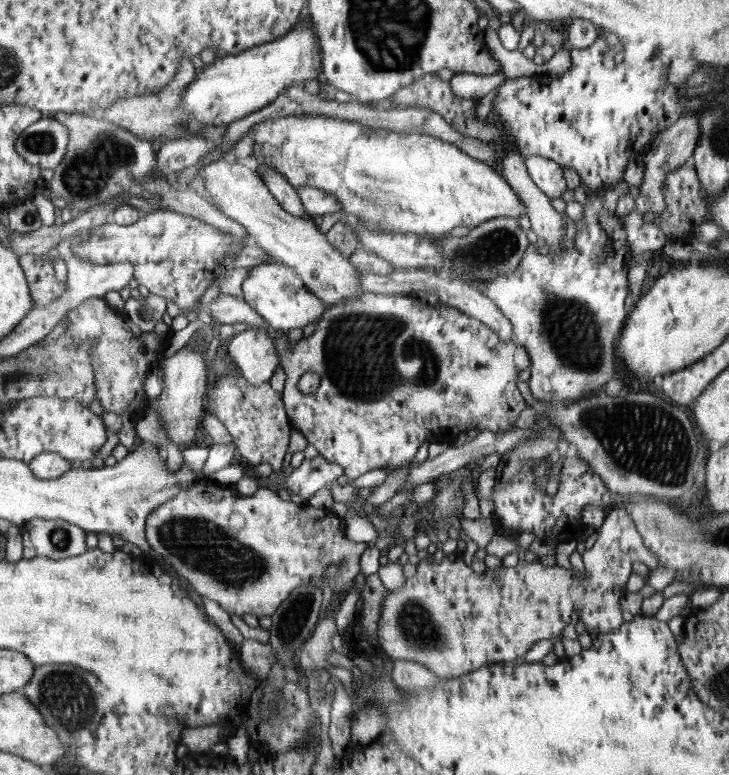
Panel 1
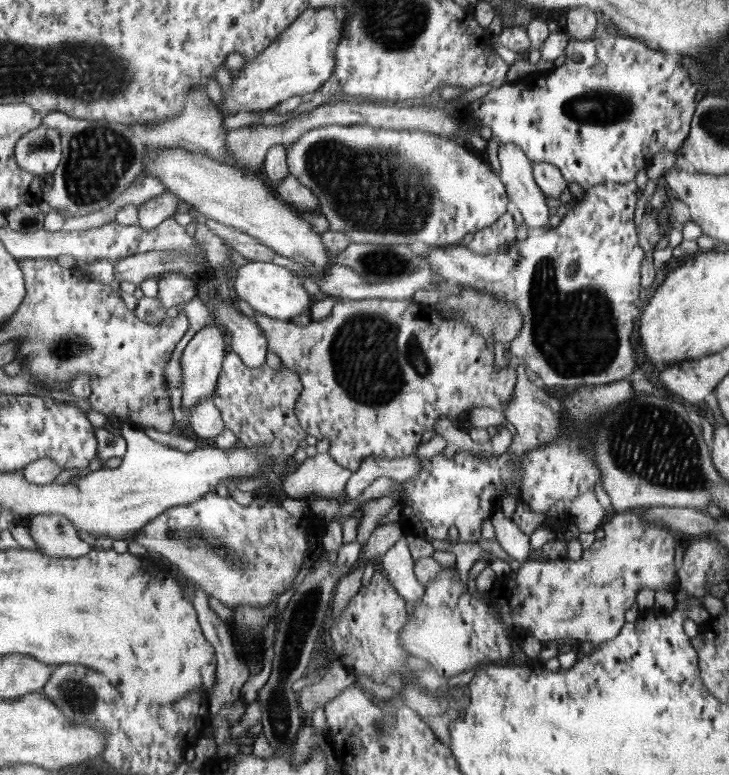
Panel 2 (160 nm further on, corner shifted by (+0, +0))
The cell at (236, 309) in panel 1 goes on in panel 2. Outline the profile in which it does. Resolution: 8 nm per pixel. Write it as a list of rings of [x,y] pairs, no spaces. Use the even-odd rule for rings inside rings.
[[[383,298],[365,300],[342,300],[334,305],[332,314],[320,322],[311,322],[308,326],[300,327],[290,321],[280,321],[268,316],[255,314],[250,320],[256,321],[260,329],[269,338],[270,350],[275,352],[288,370],[294,370],[302,382],[303,389],[298,397],[295,413],[298,417],[300,426],[317,440],[330,440],[331,447],[329,452],[332,458],[344,468],[356,472],[360,463],[367,456],[384,457],[385,459],[396,459],[407,457],[414,454],[416,447],[422,440],[422,434],[426,430],[433,430],[436,421],[442,415],[448,415],[451,421],[460,422],[462,415],[466,414],[469,408],[490,407],[494,410],[503,410],[511,403],[515,396],[516,372],[512,368],[496,366],[494,354],[490,356],[490,350],[486,346],[486,338],[479,332],[478,328],[462,321],[446,318],[438,310],[413,301],[412,298],[406,300],[385,300]]]

